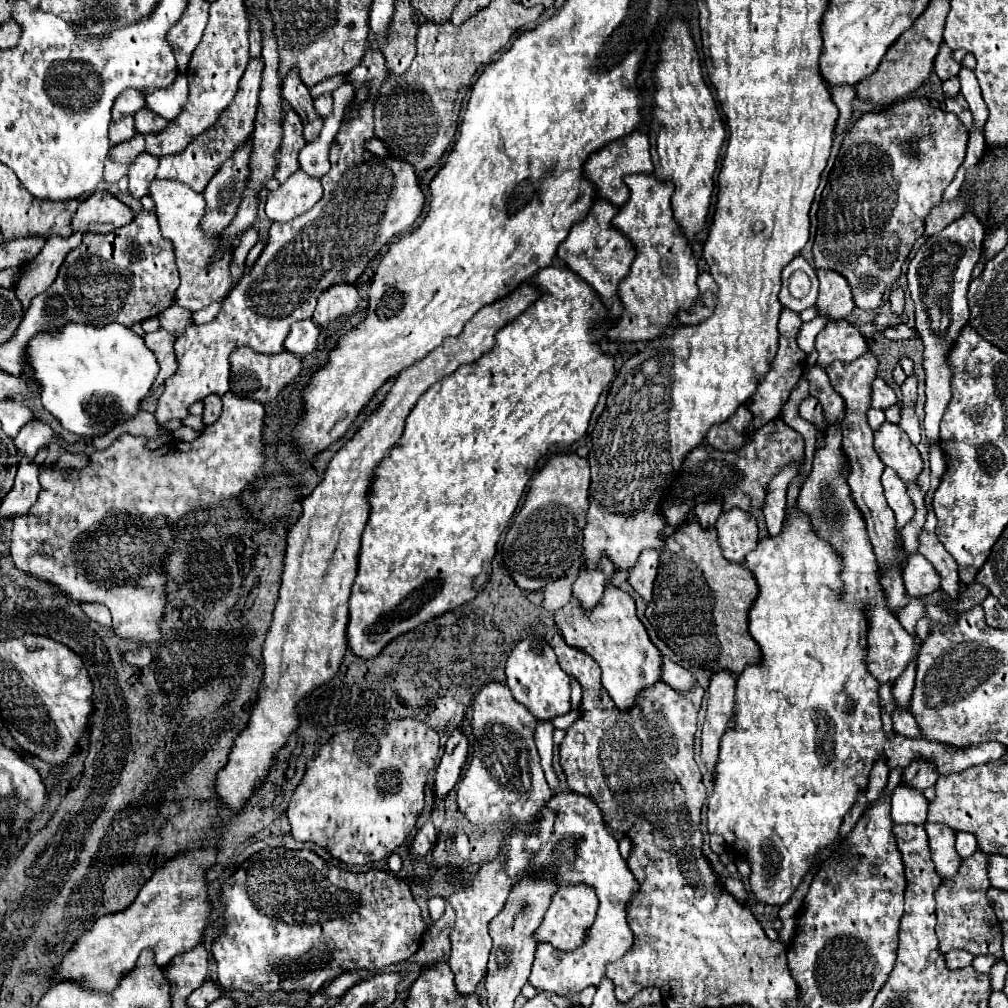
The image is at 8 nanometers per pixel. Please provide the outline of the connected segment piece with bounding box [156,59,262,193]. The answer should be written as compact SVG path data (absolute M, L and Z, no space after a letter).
M250 59L246 73L240 81L240 89L232 103L220 113L218 121L206 129L206 133L200 133L182 153L162 157L156 177L158 179L174 179L180 183L186 183L196 193L202 193L208 181L214 177L214 173L220 169L220 165L234 155L234 151L248 143L250 133L254 131L254 115L258 107L258 89L260 89L260 73L262 73L262 59Z

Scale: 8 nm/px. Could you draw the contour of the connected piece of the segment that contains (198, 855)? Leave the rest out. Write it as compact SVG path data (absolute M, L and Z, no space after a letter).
M198 849L186 857L174 859L170 865L158 869L152 879L144 883L138 897L126 907L126 911L100 917L92 929L82 933L74 947L66 951L62 963L54 967L54 983L76 981L90 991L112 991L120 975L134 969L140 951L150 949L154 963L164 967L174 955L190 951L200 943L202 929L208 925L210 903L206 901L204 869L216 861L214 849Z

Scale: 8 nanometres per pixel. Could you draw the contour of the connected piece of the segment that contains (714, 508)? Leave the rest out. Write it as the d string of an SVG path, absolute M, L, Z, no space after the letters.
M708 501L708 503L702 503L702 505L694 507L694 515L696 515L696 519L700 521L702 527L714 527L720 513L722 513L722 503L720 501Z

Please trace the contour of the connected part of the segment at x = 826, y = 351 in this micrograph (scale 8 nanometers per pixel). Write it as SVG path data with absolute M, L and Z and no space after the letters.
M830 321L816 335L816 365L826 369L832 361L854 361L866 351L866 339L854 325L844 321Z

